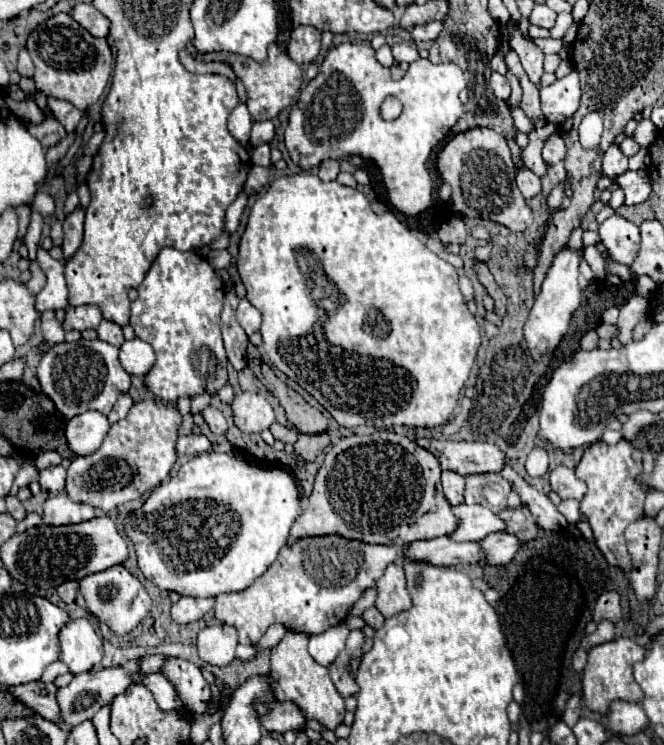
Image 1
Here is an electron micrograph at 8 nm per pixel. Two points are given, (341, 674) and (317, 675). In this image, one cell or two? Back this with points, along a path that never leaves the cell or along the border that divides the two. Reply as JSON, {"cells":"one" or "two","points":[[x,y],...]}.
{"cells":"two","points":[[328,668],[330,677],[332,678],[332,681],[334,682],[334,685],[336,686],[338,693],[340,693],[340,695],[343,698],[345,698]]}

